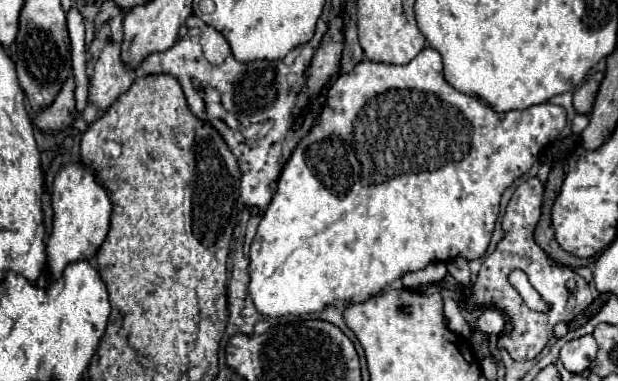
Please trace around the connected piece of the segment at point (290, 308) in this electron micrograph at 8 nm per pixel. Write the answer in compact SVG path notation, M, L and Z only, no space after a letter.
M425 47L411 63L401 67L373 63L369 59L361 61L353 71L339 75L339 79L331 85L327 93L327 103L319 115L317 125L297 143L295 151L291 153L277 181L277 191L257 227L257 235L249 251L249 277L251 277L249 297L255 309L267 317L283 317L283 315L305 315L311 311L323 311L327 305L335 301L361 303L377 295L383 287L387 287L395 279L419 271L429 263L449 261L455 257L465 257L467 261L479 259L491 243L503 191L533 167L541 149L557 139L565 123L567 123L565 109L553 103L541 103L529 107L527 111L509 111L505 115L497 115L487 103L457 91L445 81L441 55L431 47Z

